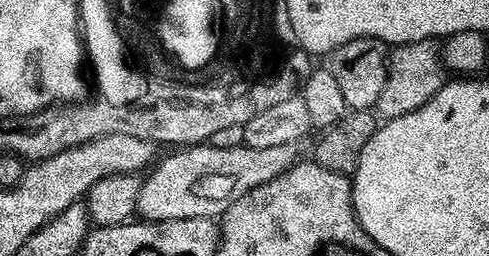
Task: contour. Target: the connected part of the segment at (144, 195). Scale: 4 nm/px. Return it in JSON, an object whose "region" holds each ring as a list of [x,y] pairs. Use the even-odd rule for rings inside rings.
{"region":[[[300,143],[280,144],[278,148],[213,148],[210,144],[188,146],[173,152],[160,164],[139,191],[140,219],[148,222],[213,218],[224,215],[231,205],[258,186],[269,184],[300,161]]]}

